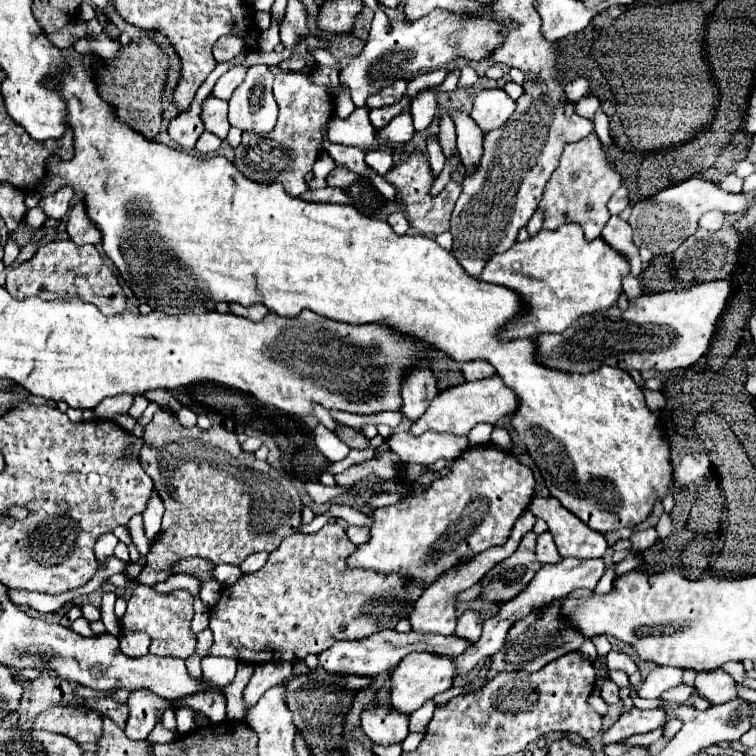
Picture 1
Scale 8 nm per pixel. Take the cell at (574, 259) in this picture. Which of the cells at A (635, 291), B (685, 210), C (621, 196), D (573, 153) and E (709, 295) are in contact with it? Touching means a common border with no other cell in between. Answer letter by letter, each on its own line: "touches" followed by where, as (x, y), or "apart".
A: touches (622, 282)
B: apart
C: apart
D: touches (578, 224)
E: touches (575, 320)

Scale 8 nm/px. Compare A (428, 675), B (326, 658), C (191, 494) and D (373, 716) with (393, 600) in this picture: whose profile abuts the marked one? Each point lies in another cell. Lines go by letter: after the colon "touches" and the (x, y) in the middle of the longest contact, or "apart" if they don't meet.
A: apart
B: touches (356, 639)
C: touches (282, 541)
D: apart

